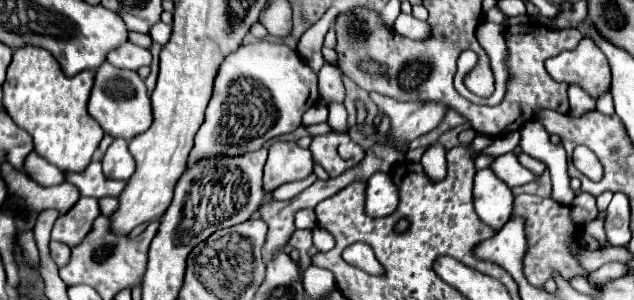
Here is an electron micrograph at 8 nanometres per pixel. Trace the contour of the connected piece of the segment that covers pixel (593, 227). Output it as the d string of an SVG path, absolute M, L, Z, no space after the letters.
M607 211L599 212L597 218L584 228L586 233L590 234L601 244L607 241L604 229L604 219L606 215Z

